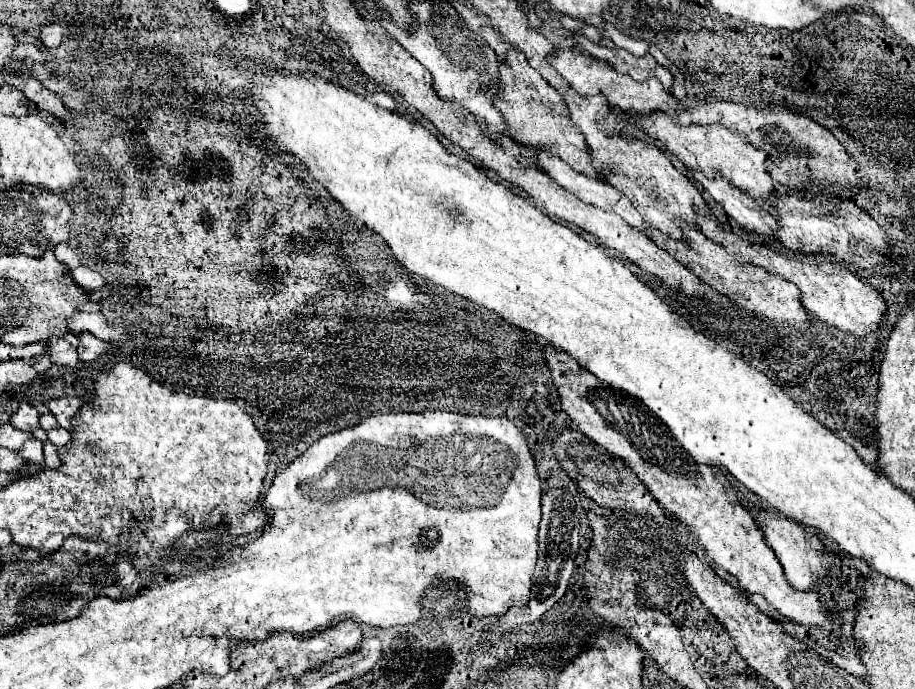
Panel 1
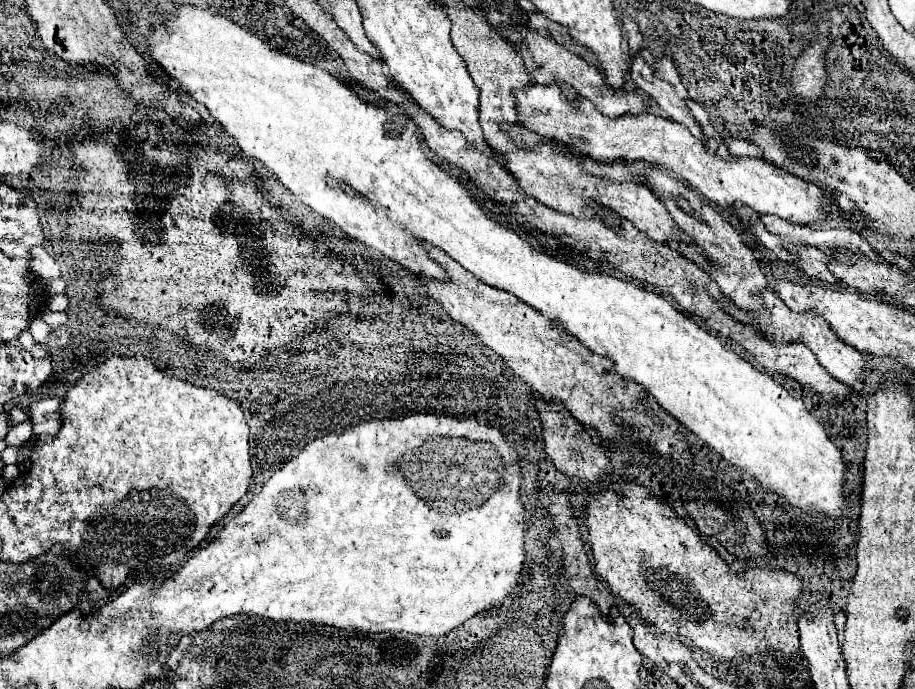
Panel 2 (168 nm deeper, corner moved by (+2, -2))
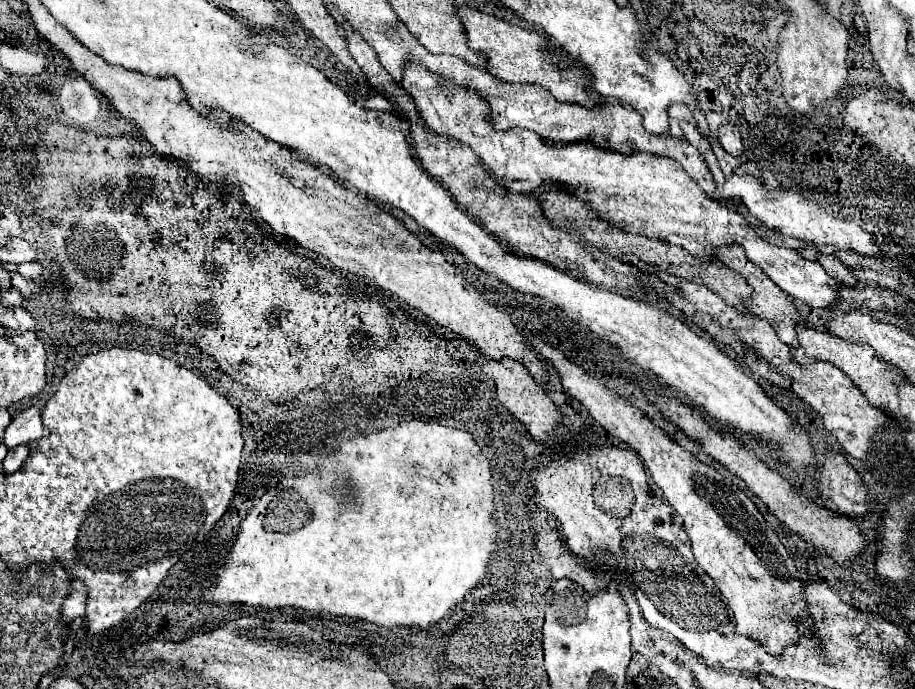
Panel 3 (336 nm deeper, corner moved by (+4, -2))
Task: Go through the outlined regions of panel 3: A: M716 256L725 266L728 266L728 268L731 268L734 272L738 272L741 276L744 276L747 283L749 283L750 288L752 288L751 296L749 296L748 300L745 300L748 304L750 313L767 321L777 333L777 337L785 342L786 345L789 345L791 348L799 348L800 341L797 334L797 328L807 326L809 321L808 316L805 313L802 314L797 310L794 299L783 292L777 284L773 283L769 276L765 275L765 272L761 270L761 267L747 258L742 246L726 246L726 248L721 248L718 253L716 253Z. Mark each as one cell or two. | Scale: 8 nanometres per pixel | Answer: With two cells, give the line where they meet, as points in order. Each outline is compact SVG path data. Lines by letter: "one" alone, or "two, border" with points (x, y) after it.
A: one

